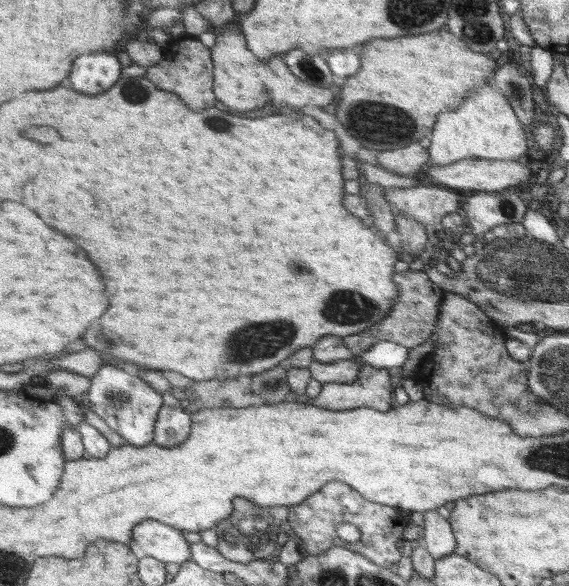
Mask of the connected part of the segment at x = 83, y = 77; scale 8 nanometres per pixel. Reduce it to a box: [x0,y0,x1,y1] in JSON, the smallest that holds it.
[68,52,121,95]

